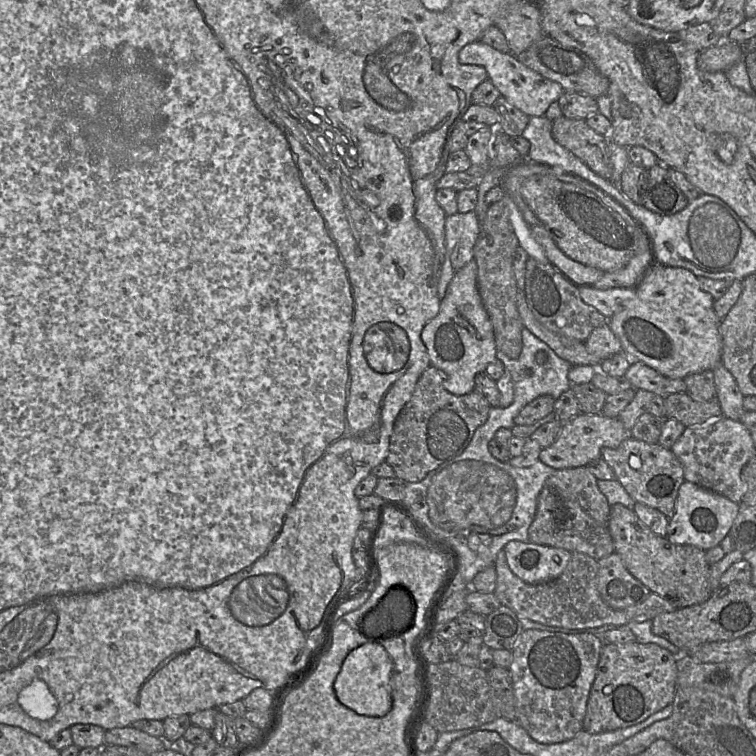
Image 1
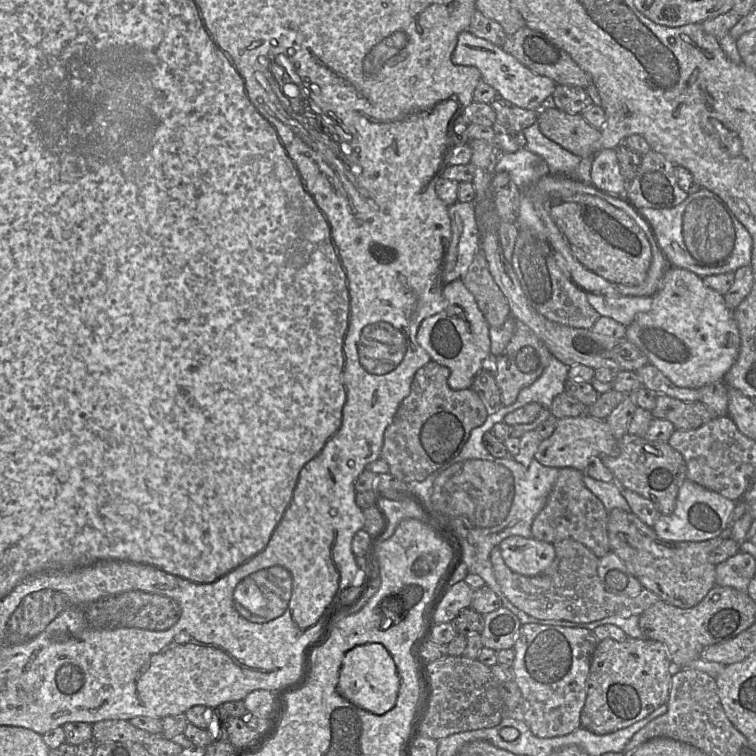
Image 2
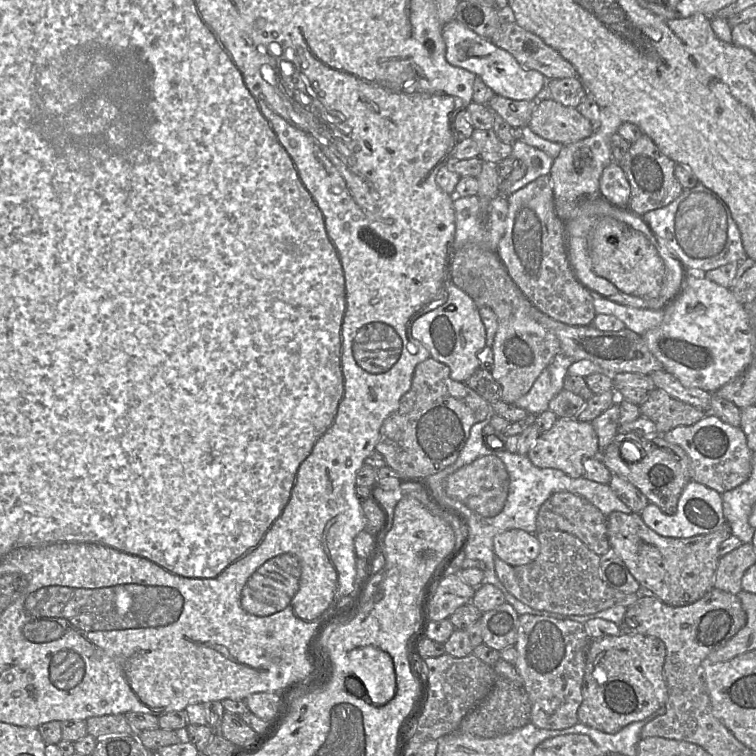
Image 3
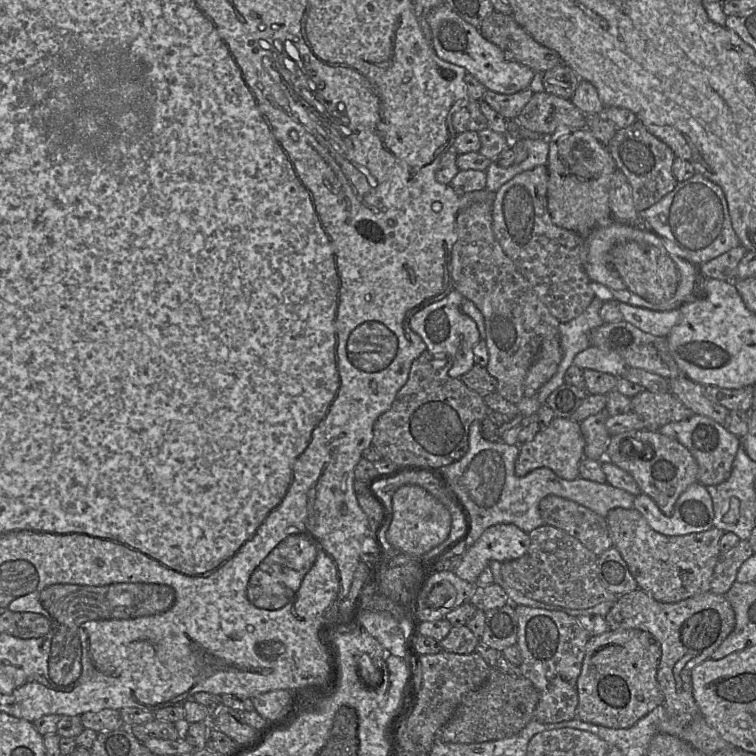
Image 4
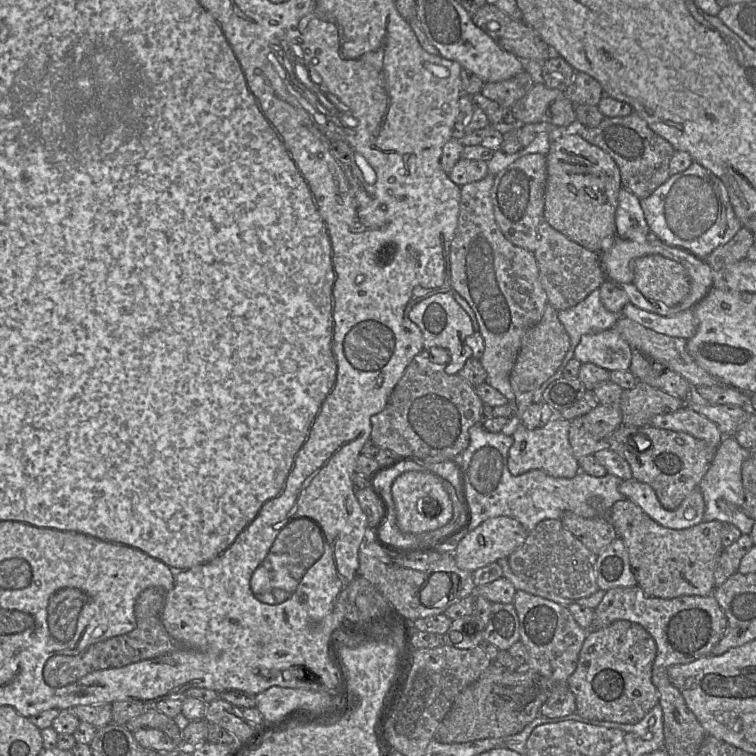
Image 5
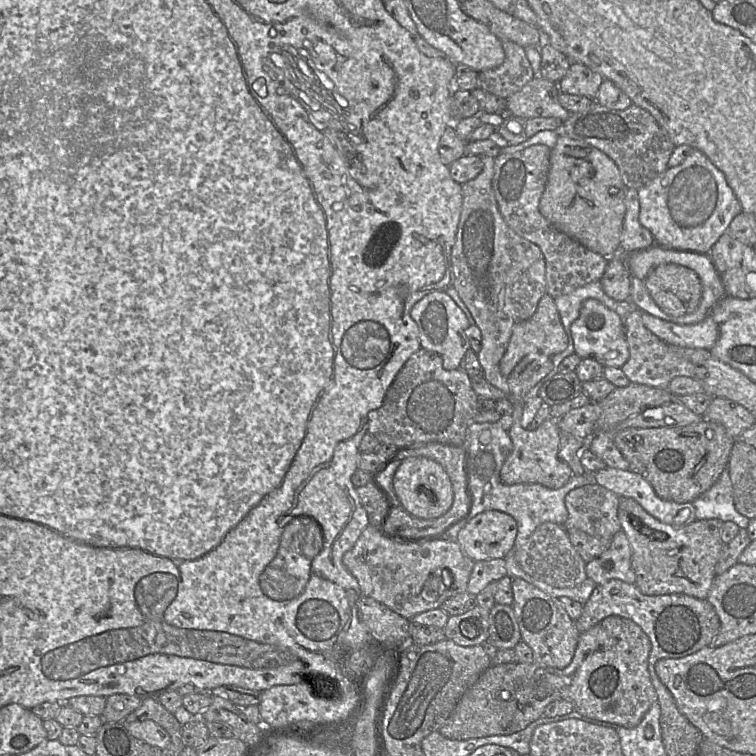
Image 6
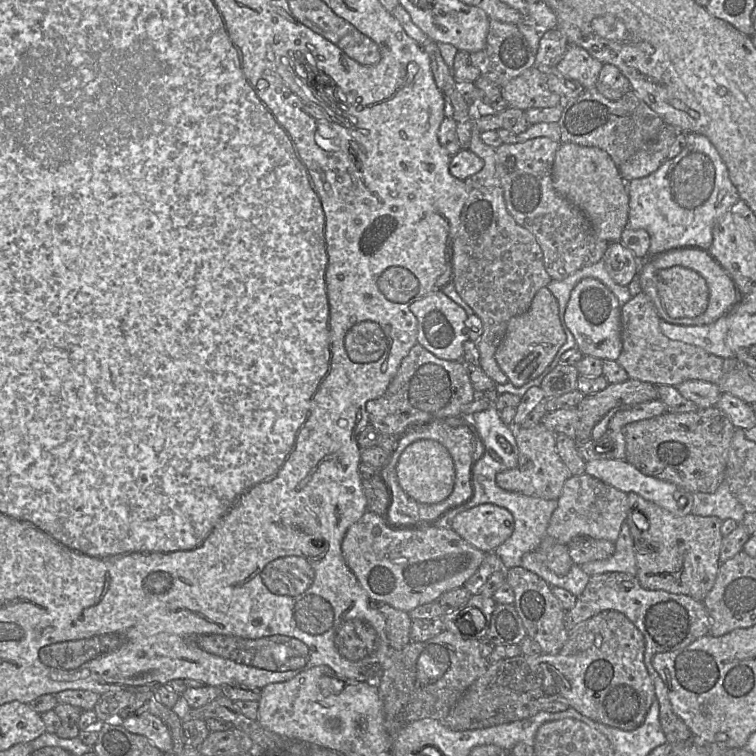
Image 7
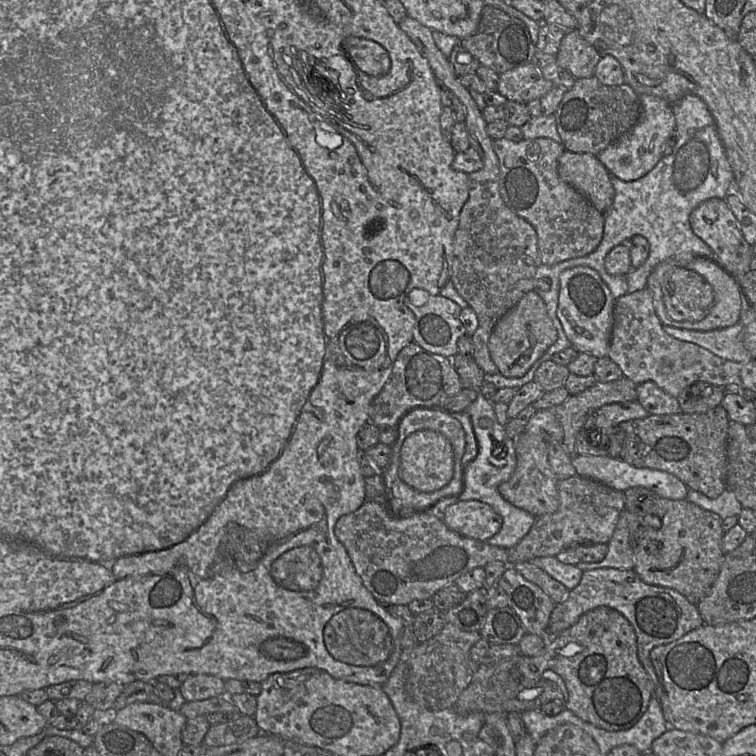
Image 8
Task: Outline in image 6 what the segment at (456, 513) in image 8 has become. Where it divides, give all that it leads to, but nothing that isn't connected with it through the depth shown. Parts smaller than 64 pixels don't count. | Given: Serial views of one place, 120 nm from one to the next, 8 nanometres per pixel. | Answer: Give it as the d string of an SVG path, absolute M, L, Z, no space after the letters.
M498 510L481 512L467 521L456 541L476 561L505 558L512 553L518 533L516 520Z

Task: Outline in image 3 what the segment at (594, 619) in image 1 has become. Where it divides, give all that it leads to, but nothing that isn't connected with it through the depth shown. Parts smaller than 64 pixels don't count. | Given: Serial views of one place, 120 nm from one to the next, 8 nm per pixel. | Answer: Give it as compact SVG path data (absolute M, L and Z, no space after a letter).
M559 530L539 532L536 536L540 552L528 564L511 566L495 555L499 580L522 603L536 610L563 615L588 615L614 606L627 608L642 596L641 585L636 593L623 593L608 586L601 578L600 556L578 537Z

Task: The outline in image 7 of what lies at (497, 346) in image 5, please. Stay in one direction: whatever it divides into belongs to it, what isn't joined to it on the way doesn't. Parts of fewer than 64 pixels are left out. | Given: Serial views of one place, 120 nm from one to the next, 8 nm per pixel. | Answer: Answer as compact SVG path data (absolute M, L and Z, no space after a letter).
M474 121L469 150L483 160L483 168L464 180L468 198L461 212L460 226L453 245L453 284L458 295L482 322L482 333L476 342L479 366L495 383L505 384L509 382L509 379L499 368L495 360L495 352L505 335L507 325L513 317L521 315L529 309L535 294L541 288L546 287L552 279L545 270L543 253L535 236L518 225L508 213L503 188L496 171L495 148L482 141L481 133Z

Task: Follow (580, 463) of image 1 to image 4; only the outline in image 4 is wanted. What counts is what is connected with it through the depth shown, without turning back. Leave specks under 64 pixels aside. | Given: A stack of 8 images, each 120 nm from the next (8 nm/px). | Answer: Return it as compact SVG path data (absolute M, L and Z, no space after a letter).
M555 417L549 426L540 430L531 441L519 446L520 451L515 462L515 474L518 477L524 477L541 467L551 469L557 476L566 480L575 480L580 476L579 463L584 458L585 440L580 423L572 419Z

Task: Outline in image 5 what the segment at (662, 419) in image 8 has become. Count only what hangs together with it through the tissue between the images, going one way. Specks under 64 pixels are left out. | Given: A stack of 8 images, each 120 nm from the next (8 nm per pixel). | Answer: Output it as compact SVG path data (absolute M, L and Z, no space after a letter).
M620 426L607 438L606 446L627 461L633 478L648 484L667 510L678 508L693 490L699 488L717 449L688 433L652 426Z

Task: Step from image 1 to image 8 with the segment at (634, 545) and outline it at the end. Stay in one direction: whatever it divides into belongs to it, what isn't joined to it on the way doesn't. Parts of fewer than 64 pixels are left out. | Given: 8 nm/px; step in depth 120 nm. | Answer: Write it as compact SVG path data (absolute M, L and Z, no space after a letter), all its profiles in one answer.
M645 487L629 488L624 496L628 511L652 511L659 517L658 528L648 526L647 519L643 520L642 532L635 541L633 570L643 582L674 589L698 604L718 577L725 556L722 518L688 499L663 498Z

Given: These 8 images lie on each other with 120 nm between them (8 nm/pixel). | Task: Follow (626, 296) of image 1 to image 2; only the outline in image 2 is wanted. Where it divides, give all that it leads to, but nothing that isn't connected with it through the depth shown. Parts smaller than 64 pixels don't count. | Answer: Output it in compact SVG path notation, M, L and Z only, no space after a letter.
M587 293L590 305L601 315L614 319L625 327L630 325L636 315L651 308L652 297L610 297L603 294Z

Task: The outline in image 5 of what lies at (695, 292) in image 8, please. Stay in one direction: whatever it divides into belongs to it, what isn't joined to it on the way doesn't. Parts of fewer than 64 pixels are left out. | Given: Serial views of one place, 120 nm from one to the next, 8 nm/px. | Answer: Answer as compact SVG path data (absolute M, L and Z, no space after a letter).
M659 254L639 257L633 261L633 284L641 295L648 300L656 303L657 308L663 306L680 306L680 298L686 294L689 281L684 266L669 258Z

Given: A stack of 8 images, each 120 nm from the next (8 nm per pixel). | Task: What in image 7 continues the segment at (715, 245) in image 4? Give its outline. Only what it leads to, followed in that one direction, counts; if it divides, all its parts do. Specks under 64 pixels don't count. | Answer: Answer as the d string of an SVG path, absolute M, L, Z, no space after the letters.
M693 132L686 133L685 137L686 137L686 144L677 156L675 156L672 159L665 160L656 171L654 171L653 173L651 173L646 177L627 181L628 182L627 192L629 196L629 213L628 213L628 221L625 228L632 230L644 229L650 235L650 247L648 250L649 252L648 256L645 259L639 260L639 266L643 263L643 261L647 261L652 256L676 248L697 247L703 250L709 250L713 241L712 229L714 223L723 214L725 214L727 211L730 211L730 208L740 199L737 188L734 186L734 184L731 182L729 178L728 168L724 163L724 161L722 160L721 156L719 155L717 149L712 144L712 142L706 136Z

